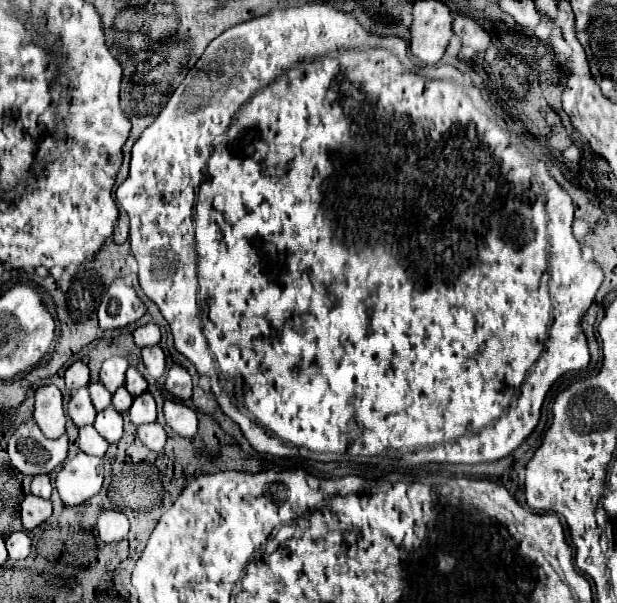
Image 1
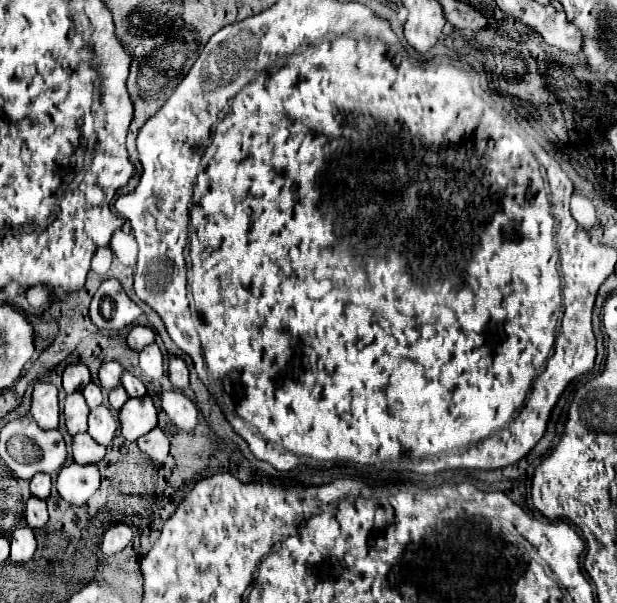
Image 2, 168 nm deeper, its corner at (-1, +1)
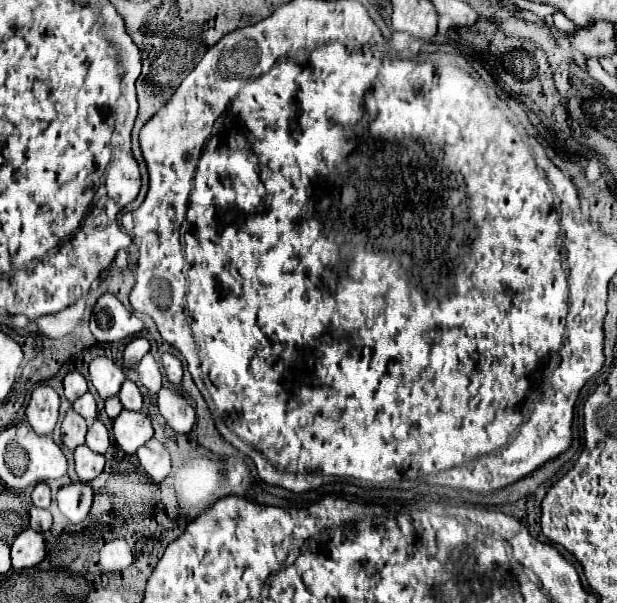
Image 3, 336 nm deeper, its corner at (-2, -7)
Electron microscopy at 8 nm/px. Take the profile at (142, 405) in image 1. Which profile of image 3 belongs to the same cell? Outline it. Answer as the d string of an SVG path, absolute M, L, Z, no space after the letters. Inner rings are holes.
M122 410L114 420L114 440L126 454L136 454L136 450L154 436L150 418L142 410Z

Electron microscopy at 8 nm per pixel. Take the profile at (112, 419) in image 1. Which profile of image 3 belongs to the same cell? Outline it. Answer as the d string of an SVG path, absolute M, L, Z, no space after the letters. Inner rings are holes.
M96 418L90 424L88 434L86 434L86 444L90 450L94 450L98 454L106 454L106 450L110 446L110 434L108 434L108 430L100 418Z

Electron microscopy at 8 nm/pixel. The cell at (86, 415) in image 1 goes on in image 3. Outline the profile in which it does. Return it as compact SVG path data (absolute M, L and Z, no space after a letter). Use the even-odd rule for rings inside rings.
M68 410L64 420L62 420L62 440L64 444L74 450L76 446L84 444L84 436L86 436L86 420L80 418L80 414L76 414L74 410Z

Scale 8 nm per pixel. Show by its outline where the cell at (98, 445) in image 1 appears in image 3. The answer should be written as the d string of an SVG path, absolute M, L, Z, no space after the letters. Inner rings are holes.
M82 444L74 450L74 464L76 464L78 478L84 480L84 482L90 482L102 472L102 468L106 464L106 458L102 454L92 452L86 444Z

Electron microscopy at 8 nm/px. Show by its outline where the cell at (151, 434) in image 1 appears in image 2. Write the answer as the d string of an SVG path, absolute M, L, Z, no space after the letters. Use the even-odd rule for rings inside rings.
M153 428L149 434L141 436L137 440L137 446L143 454L147 454L157 464L161 464L169 454L169 438L163 434L161 428Z

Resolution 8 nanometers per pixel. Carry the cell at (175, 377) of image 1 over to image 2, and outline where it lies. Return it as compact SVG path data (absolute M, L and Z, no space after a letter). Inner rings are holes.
M171 356L167 370L169 370L169 380L177 390L189 388L189 368L187 368L187 362L183 358Z

